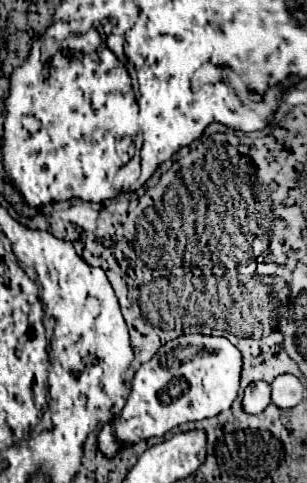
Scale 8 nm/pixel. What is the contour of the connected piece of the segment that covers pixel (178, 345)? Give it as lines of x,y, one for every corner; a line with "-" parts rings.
187,334
167,342
135,372
133,388
123,412
113,424
103,426
97,438
99,450
113,456
121,446
131,446
151,436
163,436
179,424
211,418
229,410
237,398
241,366
241,350
223,336

